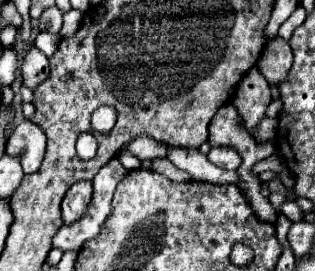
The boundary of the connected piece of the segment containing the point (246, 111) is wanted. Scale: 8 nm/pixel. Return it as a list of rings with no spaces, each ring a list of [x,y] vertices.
[[[252,68],[238,82],[236,96],[232,102],[244,118],[244,128],[250,132],[250,136],[254,136],[256,126],[266,118],[266,108],[272,102],[270,84],[256,68]]]

